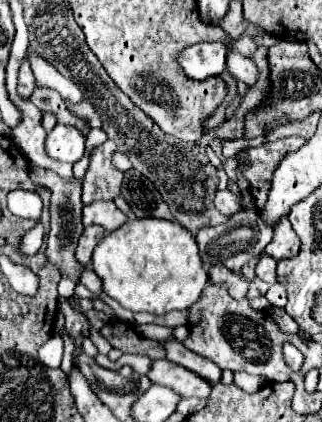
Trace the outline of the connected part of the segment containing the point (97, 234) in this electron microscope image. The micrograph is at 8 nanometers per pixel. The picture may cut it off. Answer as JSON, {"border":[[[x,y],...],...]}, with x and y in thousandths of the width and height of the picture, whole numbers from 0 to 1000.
{"border":[[[283,533],[283,538],[264,538],[252,562],[245,562],[245,581],[233,590],[233,609],[252,628],[276,628],[283,623],[283,600],[295,590],[295,581],[320,566],[326,557],[326,543],[301,538],[301,533]]]}

